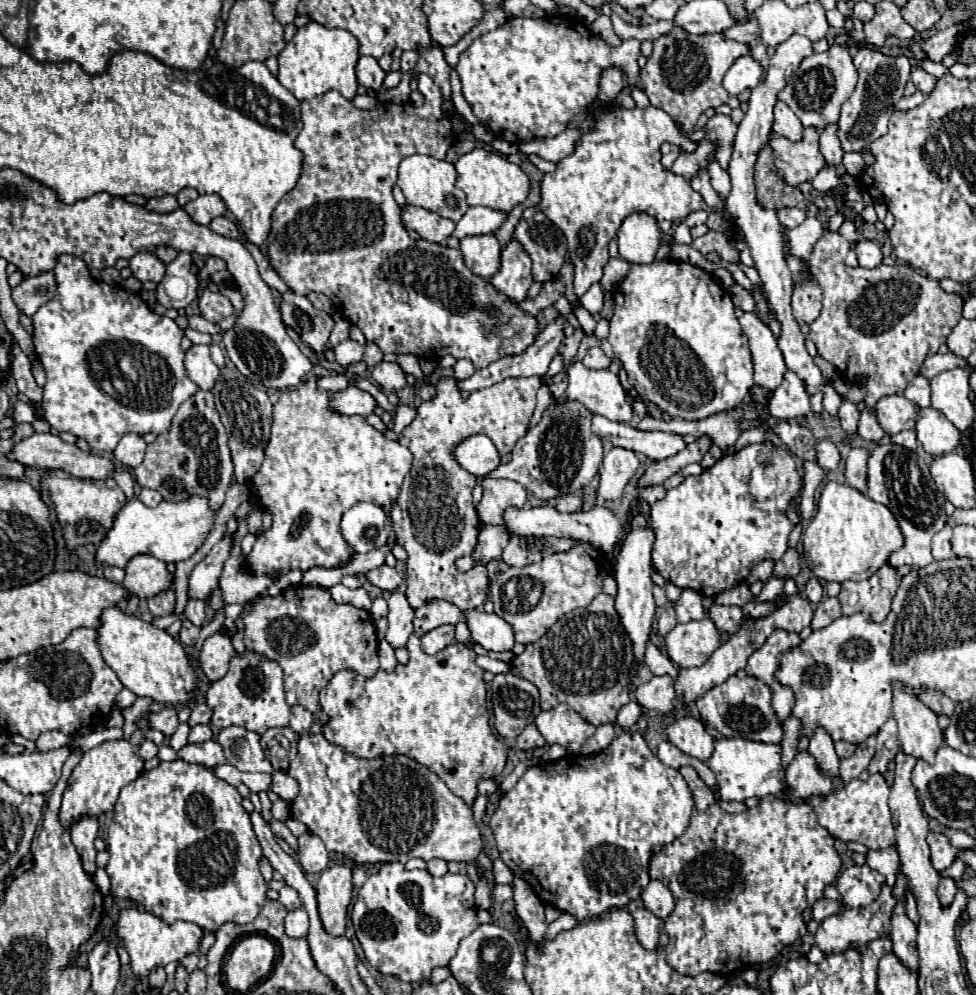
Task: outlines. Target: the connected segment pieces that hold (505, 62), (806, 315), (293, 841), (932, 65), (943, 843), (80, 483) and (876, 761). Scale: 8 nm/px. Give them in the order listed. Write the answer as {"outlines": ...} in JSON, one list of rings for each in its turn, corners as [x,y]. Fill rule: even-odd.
{"outlines":[[[[575,16],[509,18],[497,30],[473,40],[459,56],[455,70],[463,84],[463,96],[481,124],[497,138],[517,144],[527,138],[561,134],[573,116],[587,112],[597,100],[601,74],[611,66],[627,74],[629,84],[639,88],[639,46],[639,40],[609,46]]],[[[813,276],[795,282],[793,286],[793,314],[799,324],[811,324],[821,312],[823,292]]],[[[271,820],[271,830],[273,830],[273,834],[275,836],[279,836],[279,838],[283,838],[293,850],[299,850],[299,846],[297,846],[297,838],[289,832],[289,828],[283,824],[283,822],[277,822],[277,820]]],[[[924,59],[912,65],[912,67],[920,67],[923,68],[929,74],[935,76],[939,79],[943,74],[948,73],[949,69],[946,68],[941,62],[933,62],[929,59]]],[[[929,832],[927,844],[931,848],[931,862],[937,872],[949,868],[953,864],[953,860],[957,858],[957,848],[953,848],[949,838],[941,832]]],[[[47,472],[43,476],[45,486],[49,488],[51,502],[57,510],[57,520],[63,528],[63,536],[67,540],[67,550],[75,550],[79,544],[99,544],[113,526],[117,512],[125,506],[125,494],[115,484],[115,480],[107,482],[91,482],[83,478],[69,478],[61,472]]],[[[889,718],[879,734],[877,734],[877,752],[869,764],[869,774],[875,772],[885,772],[887,764],[891,758],[895,758],[895,754],[899,752],[899,744],[897,744],[897,722],[893,718]]]]}

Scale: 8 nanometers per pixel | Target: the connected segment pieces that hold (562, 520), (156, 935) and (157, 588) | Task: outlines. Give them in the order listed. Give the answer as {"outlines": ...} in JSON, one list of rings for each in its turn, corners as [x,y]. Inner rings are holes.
{"outlines":[[[[531,506],[531,508],[507,508],[503,512],[505,530],[511,536],[557,536],[557,538],[575,538],[581,542],[589,542],[595,548],[603,552],[611,552],[615,544],[623,538],[623,524],[615,518],[615,514],[609,508],[597,506],[589,512],[573,512],[573,514],[561,514],[553,506]]],[[[139,908],[123,910],[119,916],[119,924],[117,924],[117,936],[123,938],[125,950],[131,956],[133,974],[137,976],[147,976],[155,966],[167,966],[169,962],[177,962],[185,958],[187,954],[197,954],[203,934],[205,930],[191,922],[177,920],[169,926],[159,916],[147,910],[139,910]]],[[[149,554],[133,556],[125,566],[123,588],[139,598],[151,598],[171,584],[173,576],[167,574],[167,568],[161,560]]]]}

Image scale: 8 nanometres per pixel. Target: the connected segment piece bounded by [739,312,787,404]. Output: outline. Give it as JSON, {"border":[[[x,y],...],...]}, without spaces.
{"border":[[[745,312],[739,318],[739,324],[749,338],[749,348],[753,354],[755,366],[755,388],[753,388],[753,402],[765,404],[765,394],[775,390],[783,382],[785,366],[783,356],[779,354],[777,340],[769,326],[765,326],[755,314]]]}

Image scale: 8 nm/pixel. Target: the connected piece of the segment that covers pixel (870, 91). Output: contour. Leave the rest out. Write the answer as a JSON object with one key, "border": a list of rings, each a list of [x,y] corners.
{"border":[[[859,48],[853,62],[859,72],[859,82],[855,92],[849,96],[849,100],[841,108],[837,134],[841,138],[845,152],[853,152],[853,150],[863,152],[863,146],[887,134],[887,122],[891,118],[891,112],[895,104],[901,100],[905,84],[909,80],[911,60],[907,56],[885,56],[879,50]]]}

